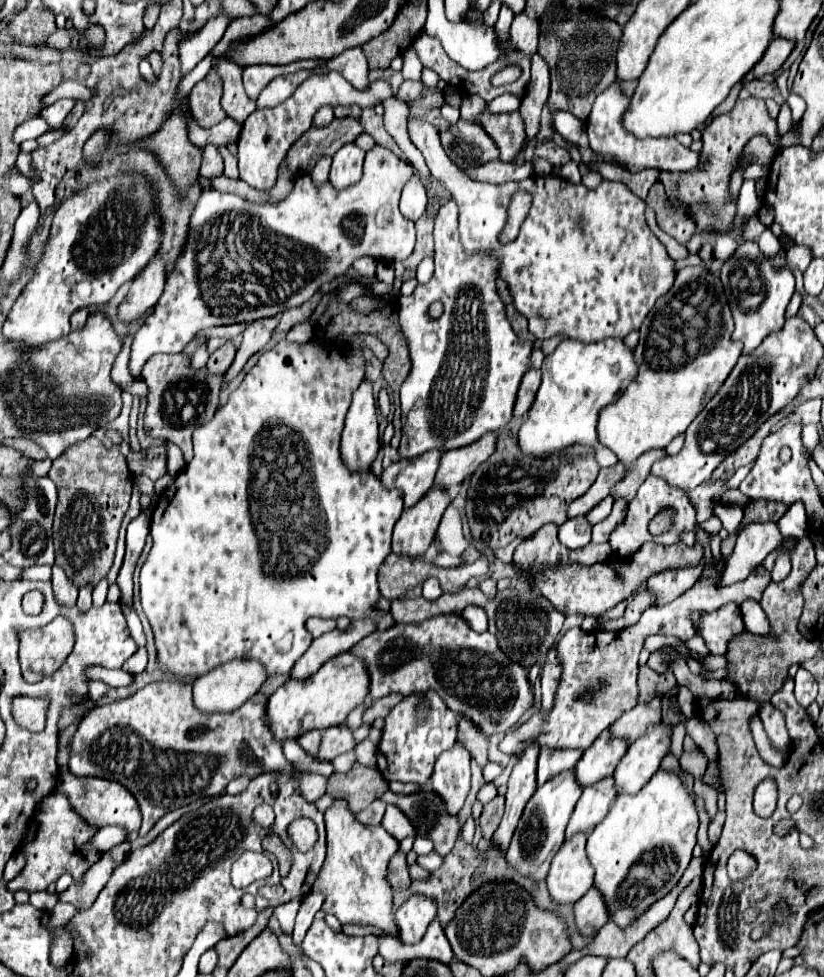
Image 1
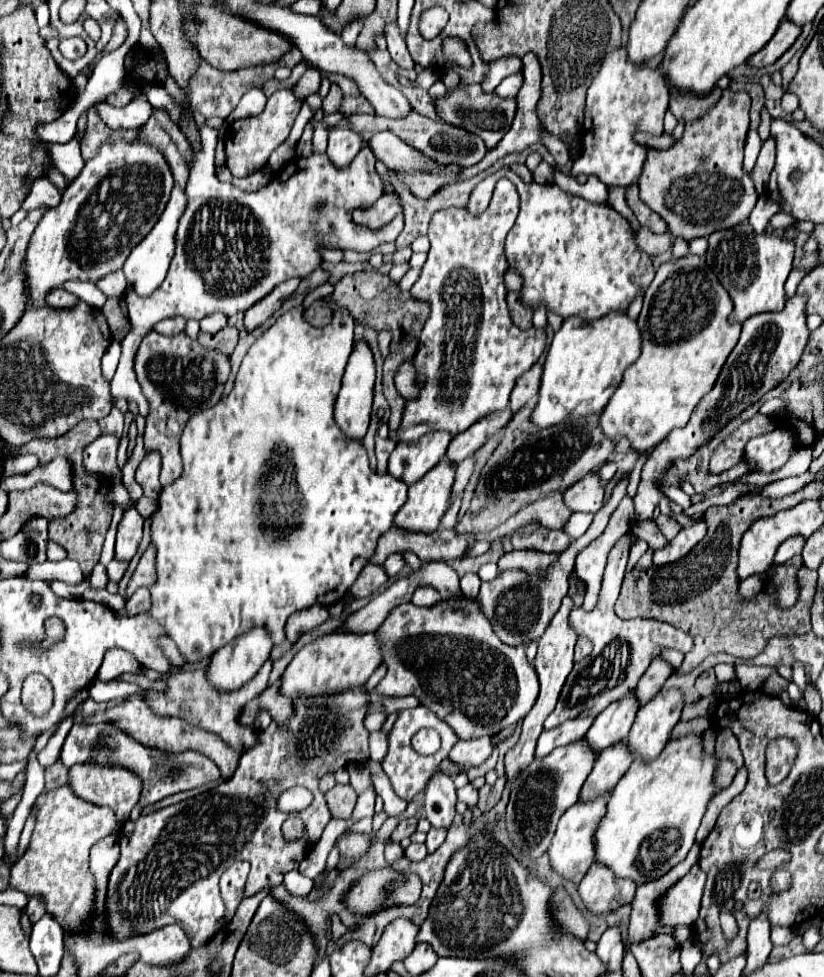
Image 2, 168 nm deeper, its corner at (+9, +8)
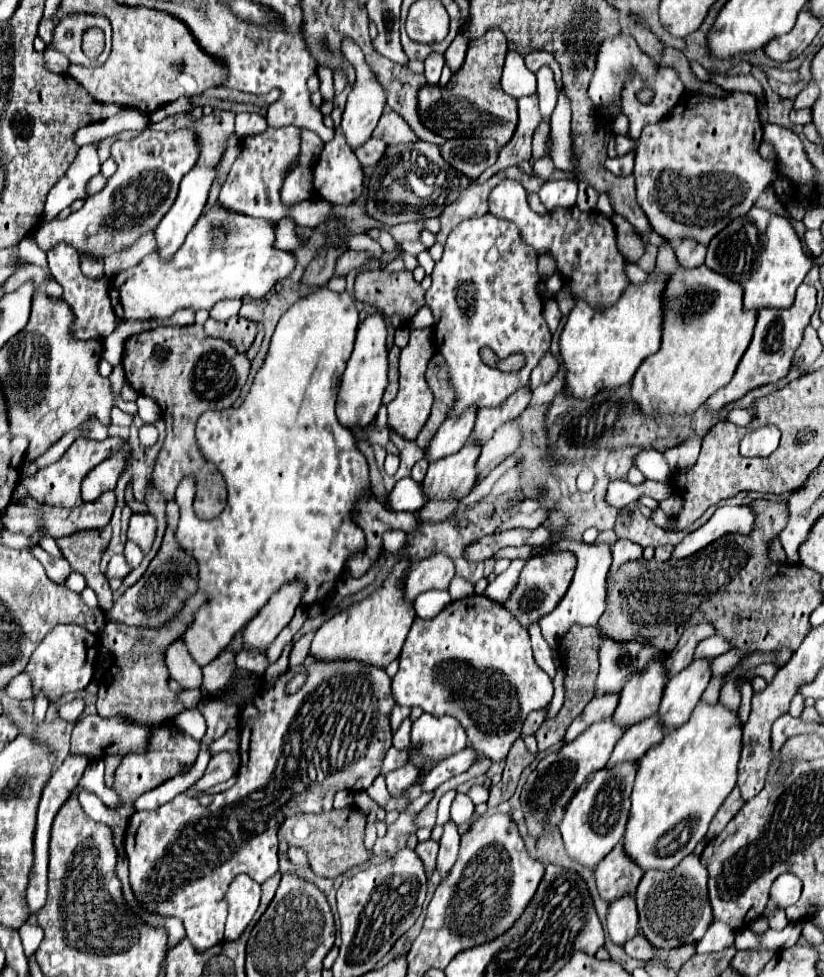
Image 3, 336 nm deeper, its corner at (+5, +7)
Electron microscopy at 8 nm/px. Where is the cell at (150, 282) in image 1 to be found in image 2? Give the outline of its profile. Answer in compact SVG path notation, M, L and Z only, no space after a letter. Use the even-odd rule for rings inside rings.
M174 188L172 190L172 196L168 200L168 206L166 210L162 212L158 224L152 228L152 232L144 238L144 242L140 242L136 248L132 248L132 254L128 256L128 260L124 262L124 276L126 276L126 284L138 292L140 296L148 296L150 292L154 292L164 276L166 276L166 270L170 266L170 258L172 258L172 252L174 252L174 234L176 234L176 222L180 218L180 214L184 212L184 190L182 188Z

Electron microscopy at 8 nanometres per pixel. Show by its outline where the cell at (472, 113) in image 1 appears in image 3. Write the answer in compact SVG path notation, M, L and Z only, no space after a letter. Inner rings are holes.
M458 33L458 35L454 37L454 41L450 43L448 51L444 53L444 57L446 57L446 63L450 65L450 69L452 69L452 71L458 71L458 69L462 67L462 63L464 63L464 57L466 57L466 49L468 49L466 35L464 35L464 33Z

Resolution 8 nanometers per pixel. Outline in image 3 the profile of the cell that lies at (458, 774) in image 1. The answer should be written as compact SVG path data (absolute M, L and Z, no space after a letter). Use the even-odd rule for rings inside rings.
M448 821L444 825L444 837L440 841L440 853L438 853L438 861L436 861L436 869L440 873L440 879L444 879L452 865L456 863L456 855L458 855L458 843L460 843L460 835L458 829L452 821Z

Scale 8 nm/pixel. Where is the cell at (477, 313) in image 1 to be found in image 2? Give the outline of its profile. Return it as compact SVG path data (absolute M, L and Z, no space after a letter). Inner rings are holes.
M500 180L494 190L494 198L488 210L476 218L462 208L442 208L432 214L428 238L430 250L428 258L422 266L420 278L410 288L412 298L426 300L432 304L432 314L424 324L418 350L412 358L412 366L416 370L416 378L424 376L424 384L416 382L418 398L406 400L406 408L402 414L400 428L396 430L398 442L418 442L424 434L444 430L448 434L460 434L468 430L474 422L484 418L486 414L508 408L512 386L516 378L530 370L530 366L538 360L544 350L546 332L528 328L520 330L512 324L508 308L506 308L506 288L504 288L504 272L508 270L504 258L504 238L514 226L518 216L520 196L516 186L510 180ZM458 376L464 380L464 394L458 398Z

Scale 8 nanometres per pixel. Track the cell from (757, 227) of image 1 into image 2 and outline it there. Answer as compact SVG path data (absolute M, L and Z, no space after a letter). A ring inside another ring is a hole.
M724 90L722 98L716 102L714 108L710 108L694 124L686 124L684 136L676 140L676 144L670 150L652 150L652 154L648 154L648 162L644 164L644 170L638 180L640 198L666 220L668 230L674 236L694 240L700 236L710 236L716 230L726 230L748 222L750 212L758 202L754 180L750 178L750 174L742 170L744 142L750 124L748 110L750 96L746 92Z

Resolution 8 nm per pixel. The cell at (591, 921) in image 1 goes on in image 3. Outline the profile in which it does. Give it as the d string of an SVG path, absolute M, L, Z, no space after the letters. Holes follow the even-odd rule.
M620 843L596 865L598 891L606 901L618 899L628 891L632 891L634 895L640 879L642 879L642 869L626 855Z

